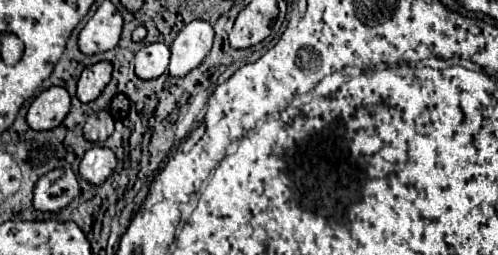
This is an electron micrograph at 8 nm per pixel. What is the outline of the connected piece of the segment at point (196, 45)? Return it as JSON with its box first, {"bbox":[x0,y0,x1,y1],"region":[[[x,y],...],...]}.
{"bbox":[168,20,214,78],"region":[[[194,20],[186,24],[170,46],[172,52],[168,66],[170,74],[174,78],[180,78],[186,76],[196,66],[200,66],[200,62],[212,48],[212,40],[214,40],[214,30],[208,22]]]}

